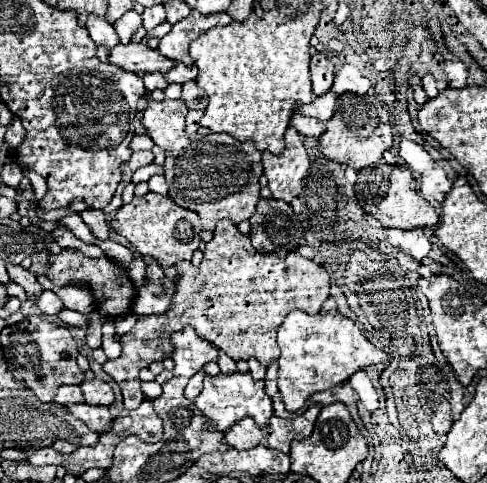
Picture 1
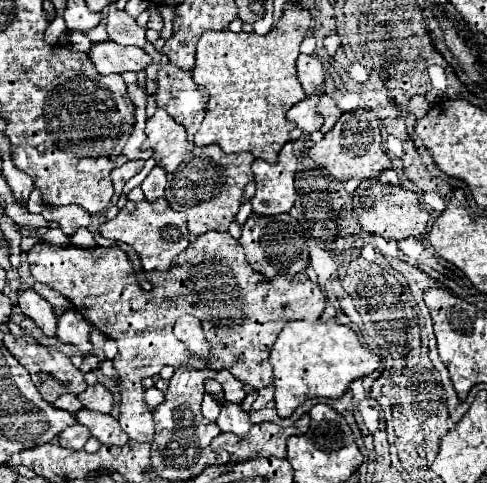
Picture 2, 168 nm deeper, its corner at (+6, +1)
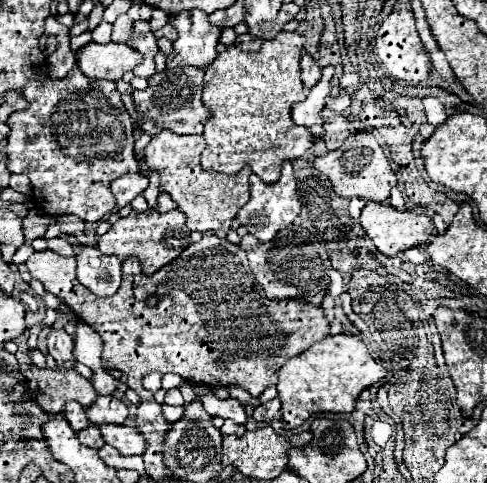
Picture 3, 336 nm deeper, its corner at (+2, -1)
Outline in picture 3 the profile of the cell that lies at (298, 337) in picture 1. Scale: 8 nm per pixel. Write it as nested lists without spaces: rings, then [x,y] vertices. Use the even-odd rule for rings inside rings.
[[[353,334],[325,336],[321,342],[315,342],[305,352],[289,358],[277,370],[277,392],[281,400],[283,428],[293,430],[317,412],[349,414],[355,408],[355,400],[361,394],[361,390],[385,378],[385,374],[387,370],[377,360],[371,358],[367,346],[359,336]]]

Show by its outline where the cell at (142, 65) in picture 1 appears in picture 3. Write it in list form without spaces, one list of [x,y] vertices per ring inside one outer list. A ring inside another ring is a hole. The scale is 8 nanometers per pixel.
[[[91,42],[77,52],[77,64],[89,78],[121,80],[121,76],[143,62],[143,54],[127,44]]]

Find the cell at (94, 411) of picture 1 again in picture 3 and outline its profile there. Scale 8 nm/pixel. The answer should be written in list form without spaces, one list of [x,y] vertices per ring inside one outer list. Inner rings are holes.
[[[101,424],[99,430],[103,434],[103,440],[107,444],[115,446],[123,456],[133,456],[133,454],[143,454],[145,452],[145,440],[131,426]]]

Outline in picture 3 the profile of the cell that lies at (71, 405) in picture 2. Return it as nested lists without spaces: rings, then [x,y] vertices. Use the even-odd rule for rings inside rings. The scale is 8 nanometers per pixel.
[[[67,402],[63,414],[65,414],[65,420],[71,424],[73,430],[83,430],[91,424],[85,416],[85,408],[79,402]]]

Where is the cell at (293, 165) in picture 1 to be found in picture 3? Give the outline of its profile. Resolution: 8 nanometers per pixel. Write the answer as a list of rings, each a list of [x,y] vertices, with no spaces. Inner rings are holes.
[[[289,160],[283,162],[281,178],[275,184],[265,184],[257,174],[249,176],[249,184],[251,184],[251,198],[245,204],[245,208],[237,214],[237,218],[239,218],[239,222],[243,226],[247,226],[247,230],[257,240],[267,242],[281,228],[289,226],[295,220],[295,216],[299,214],[299,210],[301,210],[301,202],[299,202],[299,196],[297,196],[297,180],[295,180],[295,174],[293,174],[293,164]]]

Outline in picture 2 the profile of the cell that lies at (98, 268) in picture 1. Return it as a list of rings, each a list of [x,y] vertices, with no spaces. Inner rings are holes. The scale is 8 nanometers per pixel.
[[[205,232],[201,234],[191,246],[173,260],[173,266],[167,272],[147,272],[147,280],[153,284],[151,292],[141,290],[141,284],[137,282],[135,268],[125,252],[119,248],[99,248],[103,250],[103,256],[93,256],[89,248],[77,248],[77,246],[51,246],[47,242],[37,242],[27,252],[27,262],[31,276],[37,282],[49,284],[51,288],[85,288],[85,294],[103,294],[103,300],[91,302],[91,324],[99,328],[107,338],[117,342],[117,356],[113,360],[113,366],[121,374],[121,418],[119,424],[127,432],[127,436],[135,442],[151,442],[153,440],[153,416],[147,416],[147,404],[143,398],[143,378],[155,376],[161,372],[163,366],[173,368],[213,368],[217,370],[229,370],[237,380],[249,384],[255,390],[261,390],[273,382],[273,370],[269,364],[269,355],[281,328],[289,320],[319,320],[325,308],[325,296],[317,284],[313,284],[307,274],[299,274],[295,278],[289,276],[277,276],[273,282],[265,282],[261,274],[253,272],[249,262],[245,260],[243,248],[239,240],[231,238],[229,232]],[[89,290],[89,292],[87,292]],[[191,290],[191,292],[189,292]],[[221,300],[221,304],[219,304]],[[233,304],[241,304],[241,308],[233,308]],[[225,308],[233,308],[233,316],[225,312]],[[181,314],[193,314],[201,320],[203,332],[207,342],[213,350],[213,360],[199,360],[197,356],[189,354],[183,344],[173,334],[173,324]],[[123,332],[123,334],[121,334]],[[119,336],[119,338],[117,338]]]

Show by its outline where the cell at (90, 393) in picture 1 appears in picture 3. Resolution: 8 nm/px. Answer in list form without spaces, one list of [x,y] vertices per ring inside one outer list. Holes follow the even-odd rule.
[[[97,396],[97,400],[85,408],[87,418],[93,424],[123,424],[127,418],[127,406],[115,396]]]

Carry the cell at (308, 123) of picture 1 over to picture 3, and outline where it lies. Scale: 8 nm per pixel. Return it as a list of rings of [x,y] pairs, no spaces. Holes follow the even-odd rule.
[[[331,66],[323,68],[323,78],[311,88],[309,96],[303,102],[299,102],[297,106],[293,106],[291,116],[293,116],[295,124],[307,126],[307,128],[321,128],[323,126],[321,110],[325,106],[325,98],[329,94],[329,90],[331,90],[329,80],[331,80]]]

